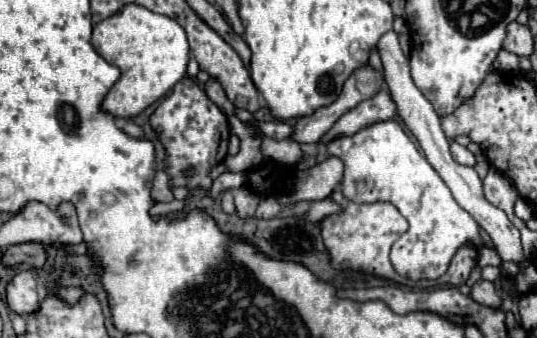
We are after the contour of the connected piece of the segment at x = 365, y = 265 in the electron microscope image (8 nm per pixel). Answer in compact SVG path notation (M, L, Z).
M339 189L333 191L333 201L337 201L339 205L343 205L343 211L337 215L331 215L327 219L323 219L321 223L321 235L325 239L325 247L331 255L331 263L333 267L341 267L341 269L359 269L365 273L375 273L379 277L385 279L393 279L398 284L412 286L413 282L409 279L401 277L391 261L389 261L389 251L391 245L407 231L409 223L405 221L405 217L391 205L391 203L371 203L371 205L359 205L349 201Z

